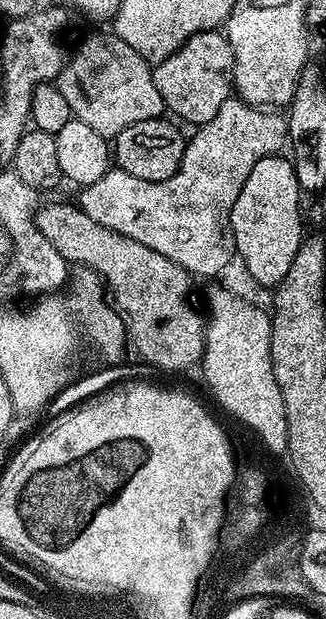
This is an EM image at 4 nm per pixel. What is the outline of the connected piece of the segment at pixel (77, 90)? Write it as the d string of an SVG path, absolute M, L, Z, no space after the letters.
M113 33L107 35L87 35L75 47L75 52L70 52L69 58L64 62L59 73L57 86L65 101L69 101L72 116L85 125L90 125L96 133L114 137L121 133L121 129L129 129L129 125L137 125L137 121L158 119L164 114L165 108L161 101L161 93L157 93L155 72L152 64L137 53L137 49L125 45L121 37Z

